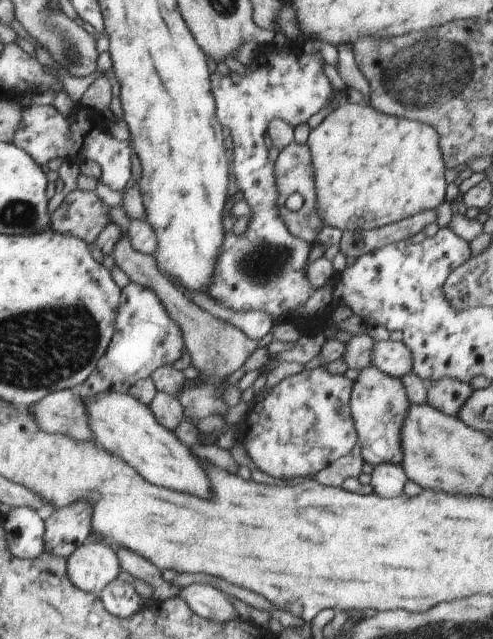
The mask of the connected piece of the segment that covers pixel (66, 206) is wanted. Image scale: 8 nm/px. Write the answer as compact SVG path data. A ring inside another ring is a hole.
M76 189L69 193L52 214L54 231L64 235L75 235L90 245L95 241L100 231L109 223L107 207L100 201L95 192Z

